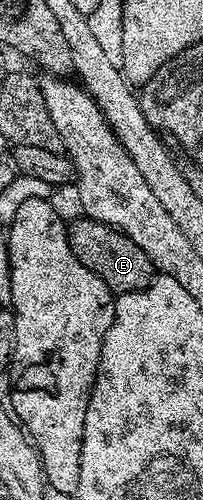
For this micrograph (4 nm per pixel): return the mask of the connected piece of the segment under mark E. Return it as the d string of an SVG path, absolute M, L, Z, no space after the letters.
M87 218L75 220L68 224L68 241L78 262L98 274L98 278L106 282L113 294L142 290L152 282L154 269L150 258L146 258L145 252L135 242L130 242L126 234L116 231L108 224Z

